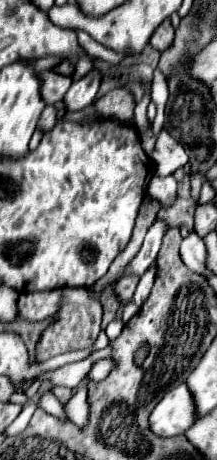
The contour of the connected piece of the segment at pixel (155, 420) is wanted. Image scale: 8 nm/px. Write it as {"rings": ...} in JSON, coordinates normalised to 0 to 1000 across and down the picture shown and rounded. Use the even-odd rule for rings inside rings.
{"rings":[[[857,830],[820,835],[811,846],[774,850],[765,863],[691,898],[691,933],[728,950],[811,950],[839,946],[894,911],[894,872],[857,841]]]}

